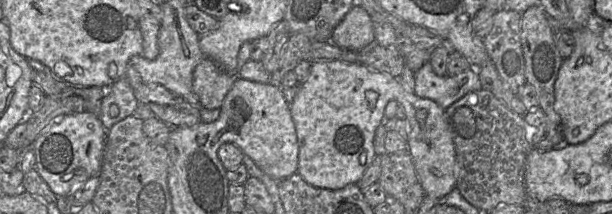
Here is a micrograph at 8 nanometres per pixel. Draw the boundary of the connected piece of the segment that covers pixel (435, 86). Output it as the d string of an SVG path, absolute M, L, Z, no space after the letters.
M429 61L414 72L414 77L414 94L435 101L444 110L467 93L482 89L478 68L472 65L454 76L438 76Z

